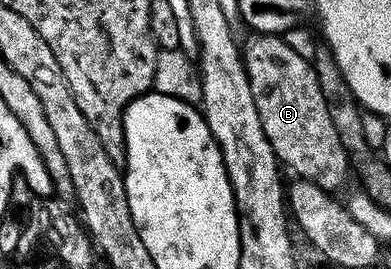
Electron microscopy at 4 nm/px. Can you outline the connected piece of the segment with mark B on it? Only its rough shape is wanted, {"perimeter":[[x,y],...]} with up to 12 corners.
{"perimeter":[[276,34],[243,41],[276,159],[337,193],[349,156],[313,61]]}

